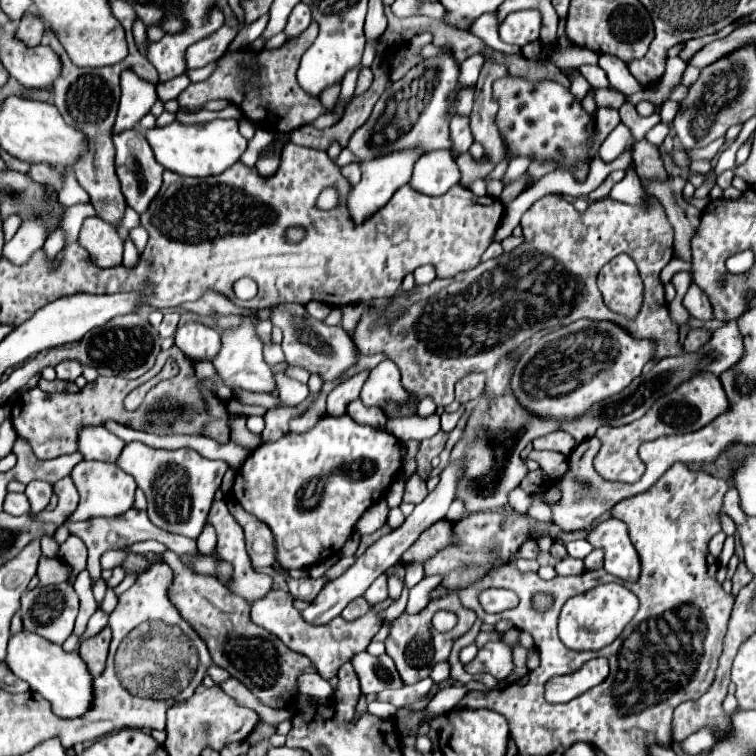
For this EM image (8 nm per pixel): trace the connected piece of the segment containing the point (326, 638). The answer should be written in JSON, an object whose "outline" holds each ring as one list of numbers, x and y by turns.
{"outline":[[272,589,272,593,268,593,264,599,254,601,250,615,256,625,274,633,292,651,306,655,314,663,314,667,318,669,320,677,324,677,324,679,336,677,342,663,350,661,358,651,364,651,368,647,368,643,372,641,372,637,380,629,380,617,374,611,370,611,364,617,358,617,354,621,346,621,342,617,336,617,328,625,308,625,308,621,304,621,300,611,294,607,294,597,286,591,280,591,280,589]]}

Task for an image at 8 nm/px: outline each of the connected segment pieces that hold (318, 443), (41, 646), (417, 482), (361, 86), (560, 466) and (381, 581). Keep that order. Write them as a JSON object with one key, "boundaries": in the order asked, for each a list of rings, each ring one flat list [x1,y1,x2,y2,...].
{"boundaries":[[[324,415,306,433,288,433,274,443,262,443,236,473,234,497,260,521,264,521,278,543,278,561,286,569,308,569,332,555,338,555,346,537,352,535,362,513,382,499,402,467,400,441,384,429,354,421,350,415]],[[22,631,10,637,6,663,14,675,28,681,32,691,40,693,46,701,50,701,52,711,58,717,74,719,88,713,88,709,92,709,92,701,94,701,92,681,94,679,88,673,84,659,76,651,66,653,60,645,46,641,44,637,38,637,36,633]],[[412,473,408,479,406,479,406,487,404,487,404,501,406,503,422,503,424,497,428,495,426,491,426,481,418,475,418,473]],[[362,67,358,73,358,83,356,83,354,95,362,95,370,85,372,85,372,71,370,71,370,67]],[[530,451,528,455,530,459,538,461,542,471,550,477,550,479,560,479,564,475,564,471,568,469,568,463,564,459,562,453,554,453,554,451]],[[380,575,364,593,364,599,370,603,370,605,376,605,376,603,382,603,388,599,388,585,386,585,386,575]]]}

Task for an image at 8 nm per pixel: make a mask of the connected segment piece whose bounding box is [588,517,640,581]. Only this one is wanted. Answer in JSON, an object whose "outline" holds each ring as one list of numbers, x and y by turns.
{"outline":[[608,519,588,533,588,541,606,551,604,569,624,581,636,581,640,575,640,559,628,539,626,525,618,519]]}

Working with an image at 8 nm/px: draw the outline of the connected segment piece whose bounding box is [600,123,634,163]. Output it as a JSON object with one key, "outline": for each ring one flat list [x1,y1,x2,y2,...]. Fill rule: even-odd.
{"outline":[[620,123,620,125,604,139,604,143,602,143,602,147,600,147,600,159,602,159,604,163,612,163,612,161,614,161,628,145,632,145,632,143,634,143,634,139,632,139,630,129]]}

